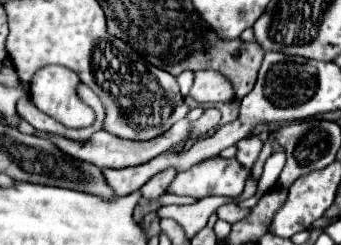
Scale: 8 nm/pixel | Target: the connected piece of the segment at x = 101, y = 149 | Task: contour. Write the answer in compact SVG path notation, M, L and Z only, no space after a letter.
M183 118L179 120L177 124L173 124L165 134L153 138L153 140L147 140L147 142L135 142L135 140L123 140L123 138L117 138L105 130L99 130L95 132L87 142L75 142L75 140L67 140L59 134L47 134L49 140L59 148L63 150L65 154L73 156L75 160L85 160L85 162L91 162L99 168L127 168L127 166L139 166L139 164L145 164L149 162L151 158L171 150L173 146L177 144L185 144L187 140L191 140L191 120Z

